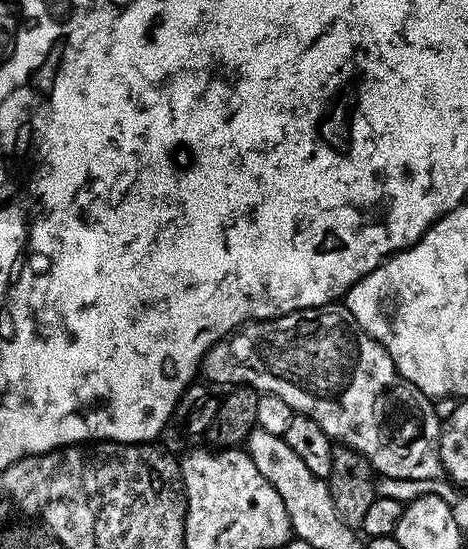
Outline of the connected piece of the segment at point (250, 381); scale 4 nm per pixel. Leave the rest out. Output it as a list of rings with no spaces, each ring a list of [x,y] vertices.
[[[327,306],[324,308],[306,308],[303,312],[289,312],[287,316],[277,316],[274,320],[256,320],[242,325],[241,328],[230,333],[225,340],[216,342],[208,350],[208,354],[202,360],[201,375],[207,376],[214,384],[226,384],[225,386],[245,386],[254,388],[258,393],[267,392],[276,394],[276,398],[284,398],[288,406],[295,413],[307,416],[315,420],[322,429],[329,434],[331,440],[339,445],[356,450],[374,467],[379,477],[387,476],[390,480],[434,480],[443,475],[440,462],[440,434],[442,433],[442,420],[438,412],[433,408],[431,397],[426,396],[412,382],[408,382],[398,373],[392,358],[369,334],[356,322],[356,318],[345,306]]]

